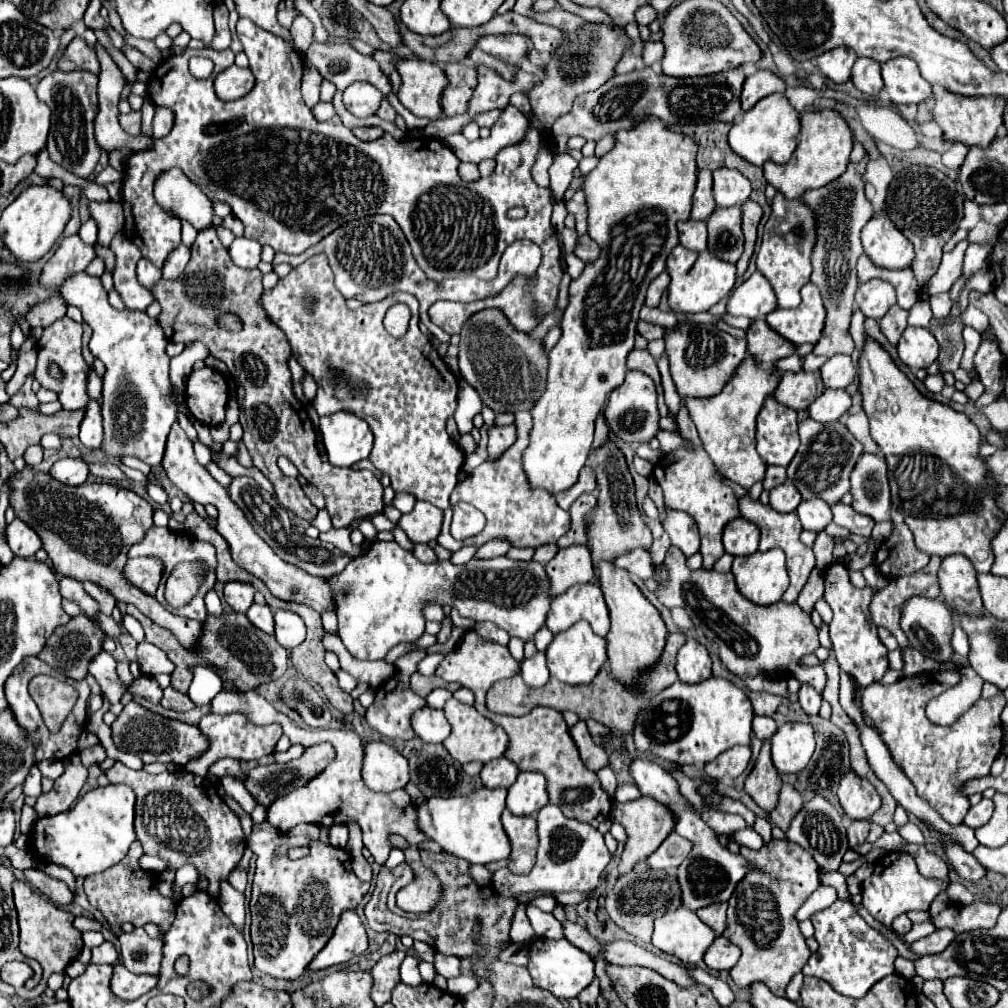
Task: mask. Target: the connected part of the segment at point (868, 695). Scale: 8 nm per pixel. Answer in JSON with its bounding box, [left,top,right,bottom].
[863,670,1005,824]

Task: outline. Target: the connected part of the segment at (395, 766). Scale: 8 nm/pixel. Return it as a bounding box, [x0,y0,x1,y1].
[363,742,409,792]

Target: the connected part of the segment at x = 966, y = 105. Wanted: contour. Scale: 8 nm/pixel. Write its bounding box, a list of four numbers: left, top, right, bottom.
[933,92,1003,148]

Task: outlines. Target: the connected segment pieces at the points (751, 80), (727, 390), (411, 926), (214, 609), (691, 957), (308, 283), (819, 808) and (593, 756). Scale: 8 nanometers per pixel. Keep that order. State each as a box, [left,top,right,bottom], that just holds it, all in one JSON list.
[[741,70,785,112],[685,358,777,490],[365,850,518,980],[205,590,223,614],[653,908,715,964],[263,254,463,508],[787,798,849,870],[569,720,609,772]]

